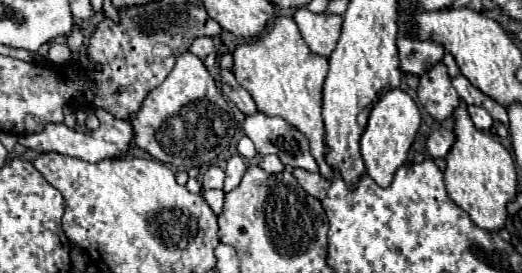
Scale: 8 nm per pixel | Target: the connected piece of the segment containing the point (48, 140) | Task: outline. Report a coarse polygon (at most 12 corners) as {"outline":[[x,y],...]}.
{"outline":[[98,107],[97,131],[47,125],[19,135],[39,153],[55,151],[97,163],[133,145],[129,121]]}

